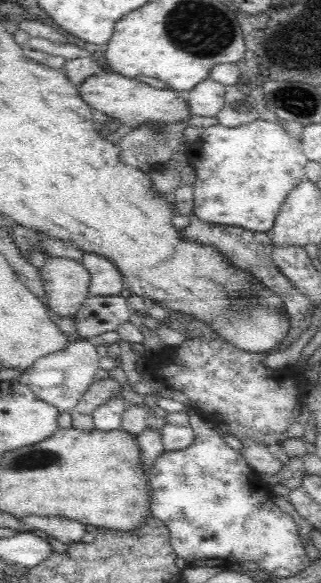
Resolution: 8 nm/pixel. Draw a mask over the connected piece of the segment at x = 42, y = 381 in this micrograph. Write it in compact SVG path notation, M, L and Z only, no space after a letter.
M70 340L65 349L37 358L31 367L19 375L18 380L21 385L29 387L37 399L49 403L59 412L71 412L94 382L99 368L100 357L94 340Z

